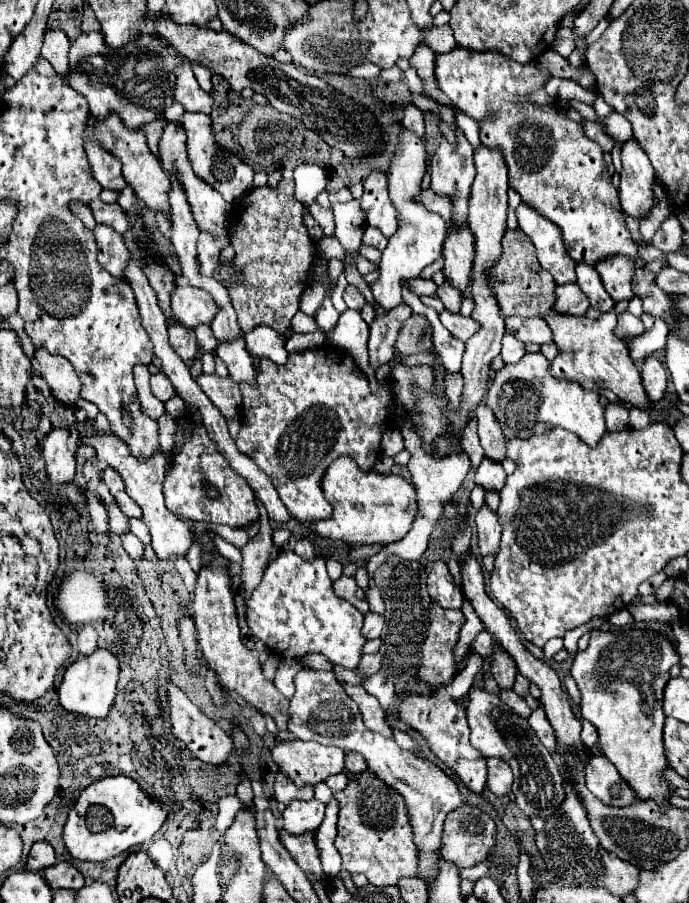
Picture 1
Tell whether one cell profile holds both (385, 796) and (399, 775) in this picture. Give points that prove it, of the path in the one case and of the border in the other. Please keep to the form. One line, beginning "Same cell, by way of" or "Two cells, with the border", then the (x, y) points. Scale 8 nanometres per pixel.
Two cells, with the border (368, 770), (374, 771), (378, 775), (379, 780), (386, 782), (387, 786), (395, 789), (397, 794), (403, 797), (411, 826), (414, 828), (414, 843)

